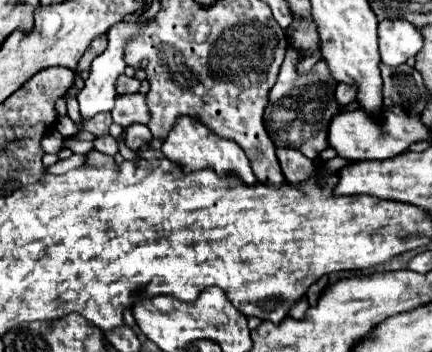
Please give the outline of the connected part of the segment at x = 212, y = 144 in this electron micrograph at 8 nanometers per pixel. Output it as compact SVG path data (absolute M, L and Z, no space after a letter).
M193 118L177 120L177 126L169 132L161 150L171 162L179 164L185 174L211 168L219 176L237 176L247 186L253 186L257 182L257 178L249 166L249 160L245 158L245 152L235 142L229 142L225 138L217 138L217 134L209 132L205 126L201 126L201 122L197 122Z

